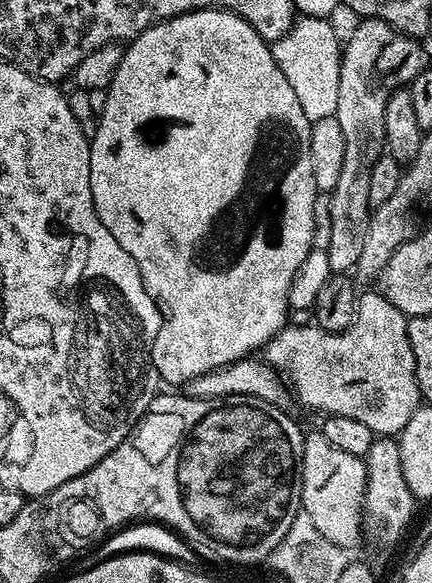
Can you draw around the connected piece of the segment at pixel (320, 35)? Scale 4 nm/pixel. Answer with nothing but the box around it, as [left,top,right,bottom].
[272,16,343,122]

